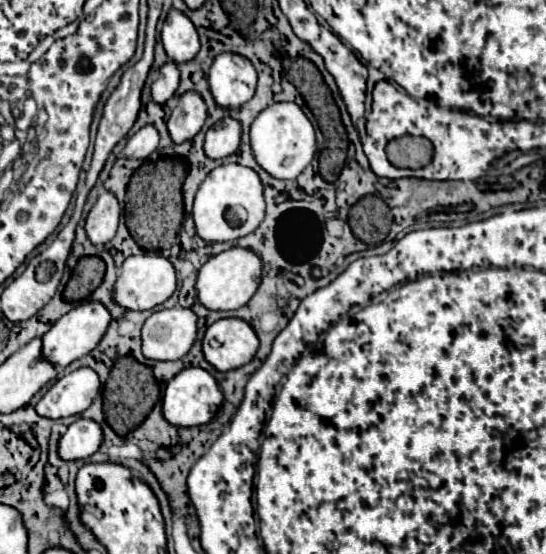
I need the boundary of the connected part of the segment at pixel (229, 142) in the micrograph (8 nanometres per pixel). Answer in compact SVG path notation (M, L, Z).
M224 117L206 131L204 153L208 159L224 159L232 155L240 145L240 123L232 117Z

